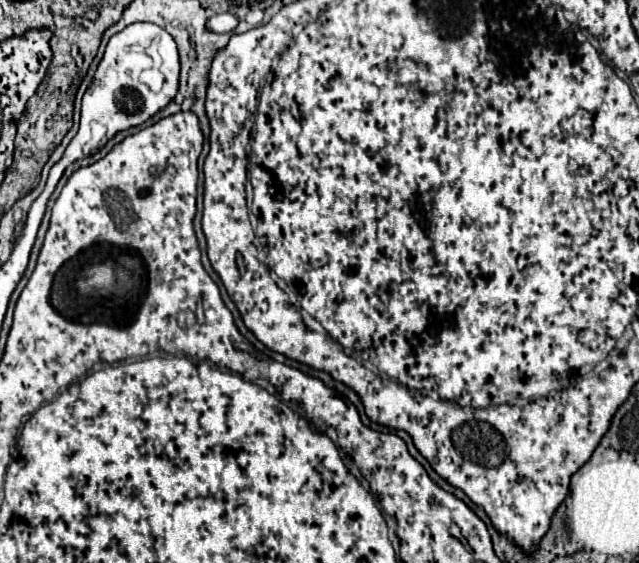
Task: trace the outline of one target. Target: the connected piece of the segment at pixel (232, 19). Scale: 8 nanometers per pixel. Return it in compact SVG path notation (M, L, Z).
M220 13L220 15L214 15L210 21L208 21L208 29L214 31L214 33L228 33L228 31L234 31L238 25L238 17L232 15L232 13Z

